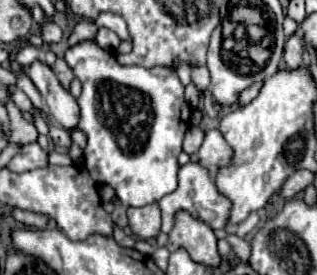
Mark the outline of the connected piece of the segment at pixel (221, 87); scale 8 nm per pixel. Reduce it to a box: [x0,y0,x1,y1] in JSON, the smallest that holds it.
[207,23,277,105]

